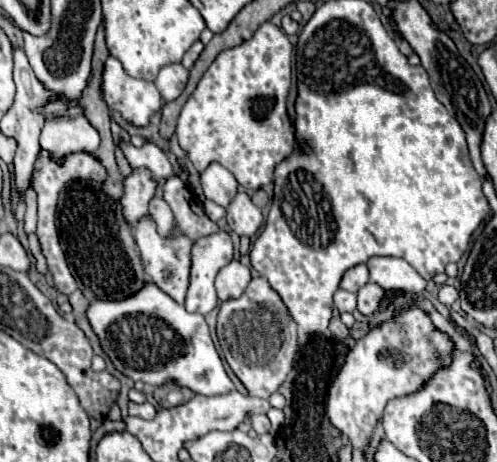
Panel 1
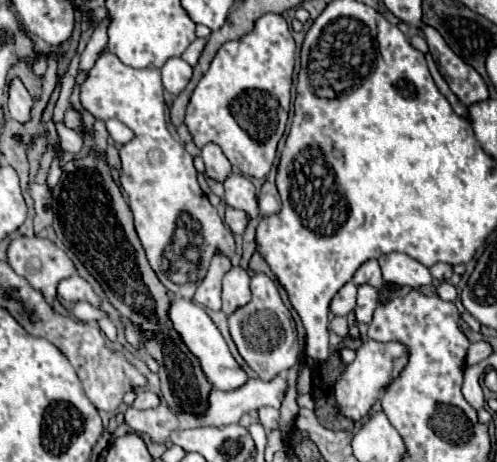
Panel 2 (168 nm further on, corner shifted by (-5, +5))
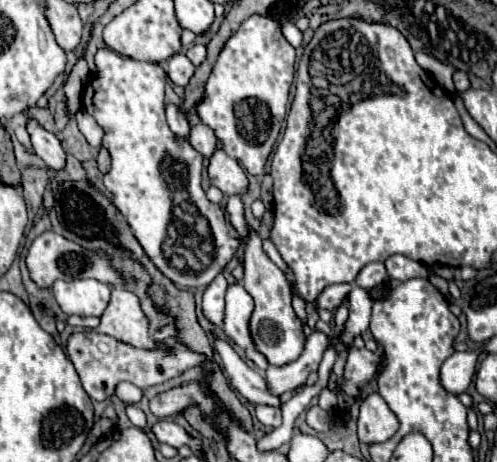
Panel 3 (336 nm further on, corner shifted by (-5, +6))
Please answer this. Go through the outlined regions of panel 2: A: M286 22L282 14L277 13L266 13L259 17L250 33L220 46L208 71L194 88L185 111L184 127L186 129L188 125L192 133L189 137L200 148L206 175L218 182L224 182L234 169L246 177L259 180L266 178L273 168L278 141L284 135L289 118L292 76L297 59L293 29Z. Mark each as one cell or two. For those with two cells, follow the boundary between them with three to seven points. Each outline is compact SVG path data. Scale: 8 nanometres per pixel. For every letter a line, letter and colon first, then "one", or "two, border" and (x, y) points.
A: two, border (200, 148), (206, 142), (216, 143), (233, 169)

